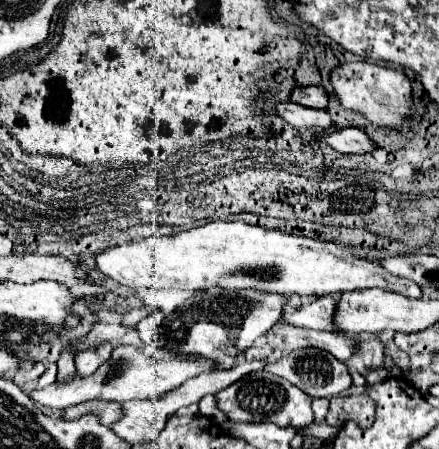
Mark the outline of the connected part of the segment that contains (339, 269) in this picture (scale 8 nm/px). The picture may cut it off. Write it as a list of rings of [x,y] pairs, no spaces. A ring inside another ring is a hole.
[[[215,220],[179,234],[159,238],[149,236],[141,242],[127,242],[99,252],[95,256],[95,264],[105,276],[129,288],[209,290],[219,286],[229,290],[253,288],[261,292],[279,292],[283,296],[323,296],[345,290],[383,288],[409,298],[421,298],[421,290],[415,282],[391,276],[377,262],[363,260],[341,244],[267,230],[243,220]]]

